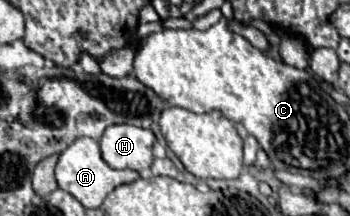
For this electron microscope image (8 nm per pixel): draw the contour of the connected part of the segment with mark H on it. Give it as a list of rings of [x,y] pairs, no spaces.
[[[130,124],[108,126],[100,140],[102,158],[110,168],[128,168],[136,172],[150,168],[152,144],[154,134],[150,130]]]

